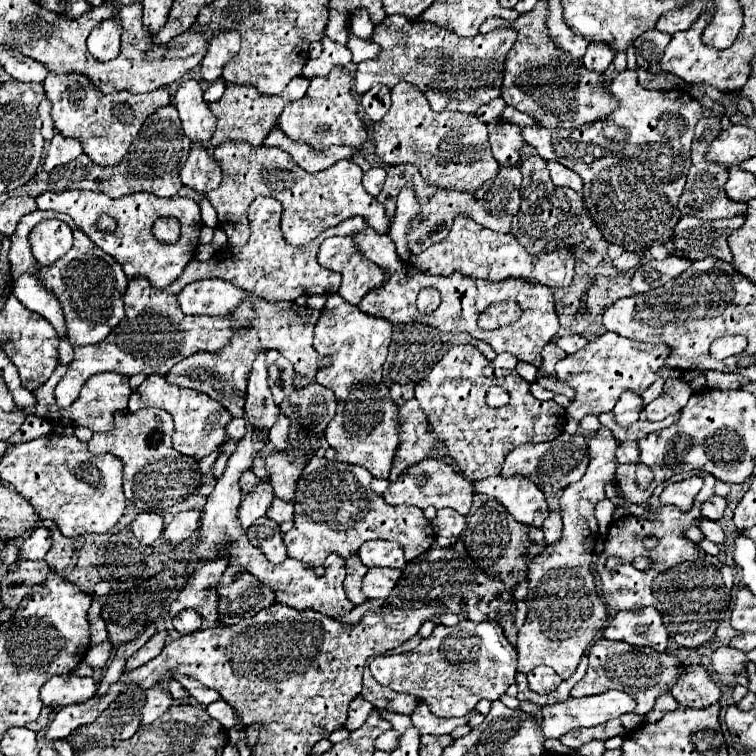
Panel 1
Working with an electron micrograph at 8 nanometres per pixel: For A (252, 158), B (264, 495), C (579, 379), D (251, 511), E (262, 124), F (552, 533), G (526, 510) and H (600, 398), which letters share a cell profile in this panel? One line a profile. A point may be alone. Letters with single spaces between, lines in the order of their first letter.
A
B D
C H
E
F
G

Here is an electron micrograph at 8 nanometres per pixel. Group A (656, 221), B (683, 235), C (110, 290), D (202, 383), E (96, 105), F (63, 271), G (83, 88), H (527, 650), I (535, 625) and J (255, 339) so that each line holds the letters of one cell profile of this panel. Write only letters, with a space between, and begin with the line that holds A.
A
B
C F
D J
E G
H I

